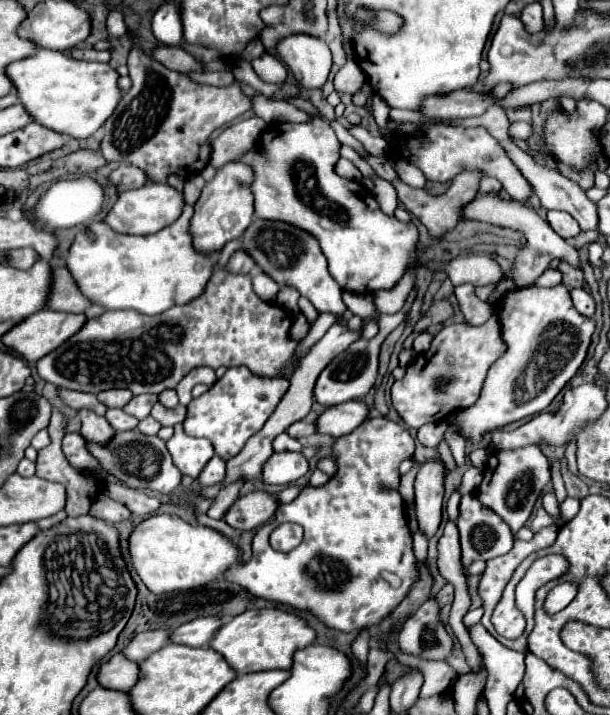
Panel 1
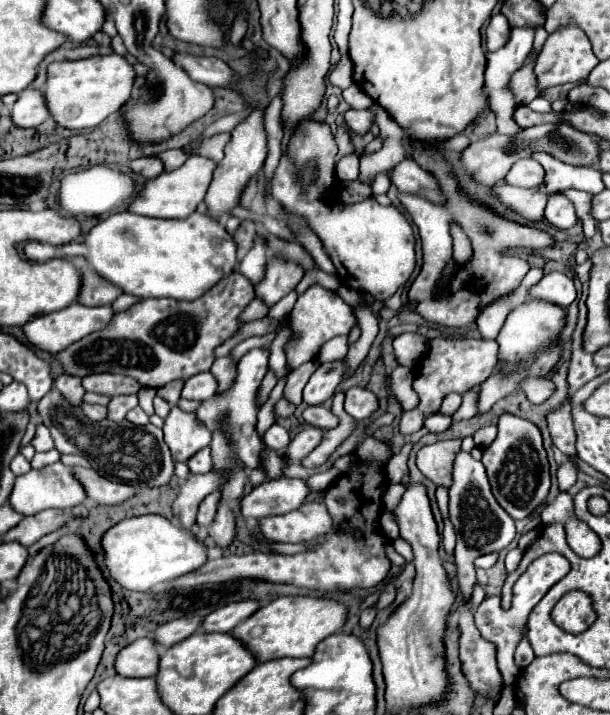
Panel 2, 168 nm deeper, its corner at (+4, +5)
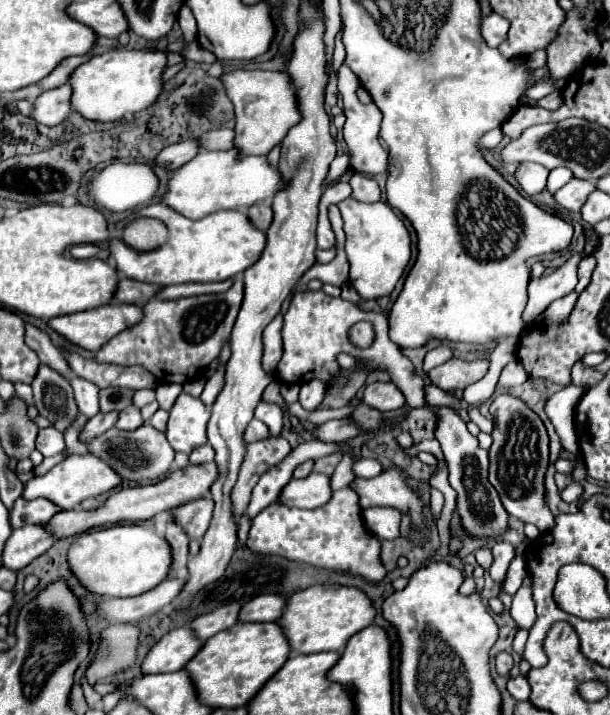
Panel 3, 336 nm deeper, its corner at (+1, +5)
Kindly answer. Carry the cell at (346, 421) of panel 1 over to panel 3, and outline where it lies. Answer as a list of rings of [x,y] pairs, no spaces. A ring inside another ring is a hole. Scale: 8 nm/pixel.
[[[375,382],[365,388],[363,402],[379,412],[393,412],[405,404],[405,396],[393,382]]]

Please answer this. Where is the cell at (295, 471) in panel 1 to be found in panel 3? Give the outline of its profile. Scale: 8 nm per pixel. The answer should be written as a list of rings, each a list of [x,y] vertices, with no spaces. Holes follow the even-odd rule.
[[[341,418],[341,420],[329,420],[317,426],[313,432],[313,438],[319,442],[341,442],[357,436],[359,432],[361,428],[357,428],[355,422],[351,422],[349,418]]]

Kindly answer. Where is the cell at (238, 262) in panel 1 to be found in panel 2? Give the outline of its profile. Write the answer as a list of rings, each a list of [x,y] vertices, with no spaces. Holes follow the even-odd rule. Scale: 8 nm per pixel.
[[[242,220],[242,224],[234,232],[234,240],[238,244],[240,254],[244,254],[244,252],[248,252],[252,248],[254,234],[256,234],[256,224],[252,220]]]

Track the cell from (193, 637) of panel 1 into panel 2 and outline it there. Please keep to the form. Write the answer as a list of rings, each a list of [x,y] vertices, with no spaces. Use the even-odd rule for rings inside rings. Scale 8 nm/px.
[[[244,600],[244,602],[232,602],[224,608],[218,608],[210,616],[204,618],[202,630],[204,632],[230,632],[240,622],[250,618],[260,608],[258,600]]]

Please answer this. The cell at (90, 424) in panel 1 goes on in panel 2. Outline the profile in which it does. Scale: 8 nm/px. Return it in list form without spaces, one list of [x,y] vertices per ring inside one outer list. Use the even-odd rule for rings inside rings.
[[[58,374],[54,380],[52,380],[52,386],[56,390],[60,390],[64,394],[66,400],[70,400],[74,406],[80,406],[80,400],[84,396],[84,388],[80,384],[80,380],[76,376],[68,376],[68,374]]]

